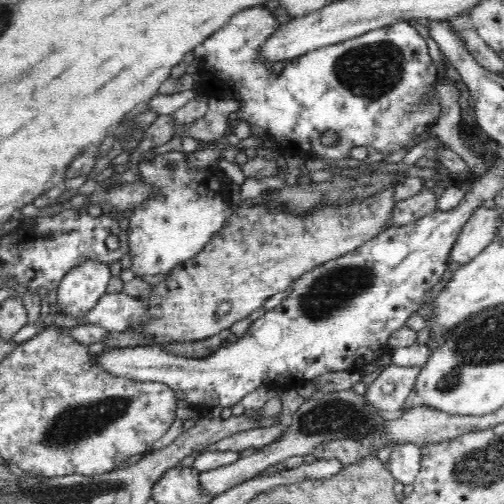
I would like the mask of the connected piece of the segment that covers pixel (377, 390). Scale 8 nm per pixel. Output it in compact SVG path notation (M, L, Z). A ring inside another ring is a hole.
M394 363L388 365L378 375L378 378L367 387L364 398L378 410L402 411L406 397L414 389L420 368L406 368L396 366Z

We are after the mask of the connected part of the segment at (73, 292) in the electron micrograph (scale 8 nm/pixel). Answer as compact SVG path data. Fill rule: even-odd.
M88 259L78 264L62 278L60 286L58 286L58 305L68 316L80 321L94 305L97 305L98 299L107 293L106 290L111 277L110 267L96 259Z

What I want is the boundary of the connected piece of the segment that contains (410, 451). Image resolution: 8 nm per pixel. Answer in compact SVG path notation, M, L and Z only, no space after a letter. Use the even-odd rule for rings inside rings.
M412 443L399 444L392 449L385 465L395 480L404 485L413 484L421 466L421 450L422 447Z

